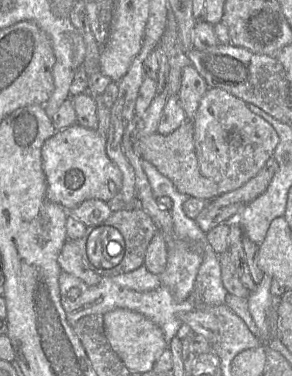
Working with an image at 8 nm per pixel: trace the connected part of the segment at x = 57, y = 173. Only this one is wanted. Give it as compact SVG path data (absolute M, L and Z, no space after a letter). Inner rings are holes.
M79 124L56 131L41 148L42 168L48 199L68 212L90 199L114 202L119 199L122 173L106 153L106 136Z

